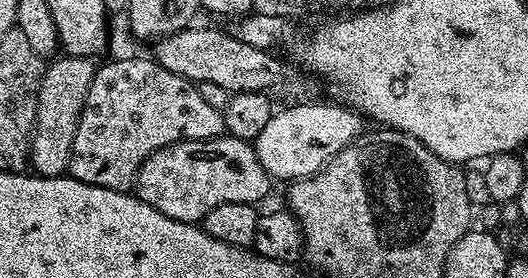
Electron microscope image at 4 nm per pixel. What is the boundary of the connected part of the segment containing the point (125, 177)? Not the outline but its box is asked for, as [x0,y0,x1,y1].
[68,57,226,191]

